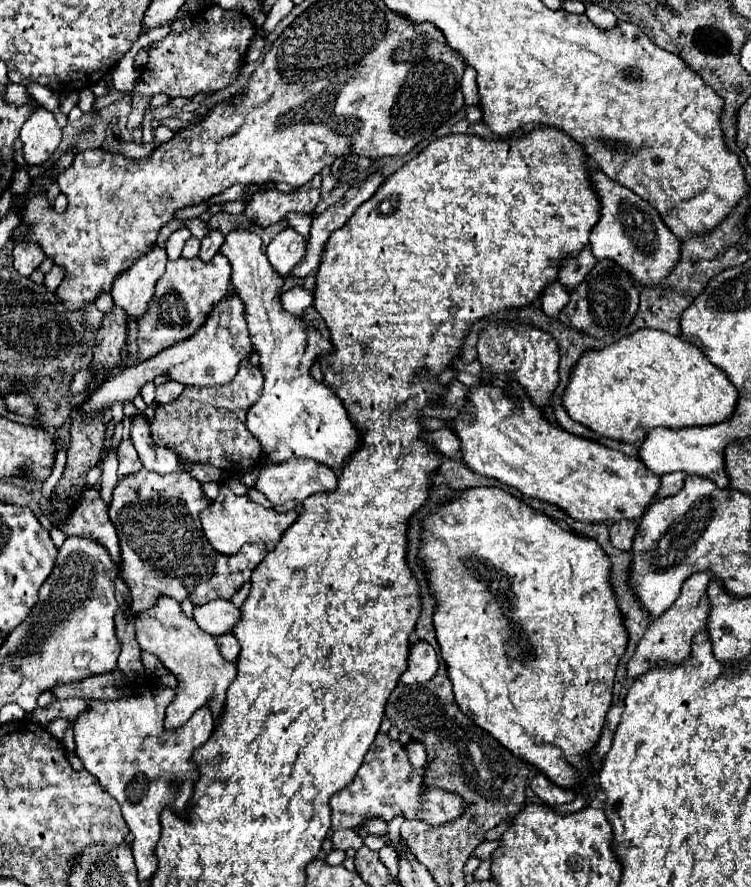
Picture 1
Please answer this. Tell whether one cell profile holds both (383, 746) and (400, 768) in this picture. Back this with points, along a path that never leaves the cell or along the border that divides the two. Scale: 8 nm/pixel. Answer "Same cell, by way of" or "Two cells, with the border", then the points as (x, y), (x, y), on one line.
Same cell, by way of (392, 767)

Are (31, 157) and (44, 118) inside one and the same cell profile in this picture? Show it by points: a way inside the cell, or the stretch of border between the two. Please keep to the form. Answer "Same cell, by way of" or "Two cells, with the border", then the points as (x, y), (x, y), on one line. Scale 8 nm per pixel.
Same cell, by way of (36, 154)

